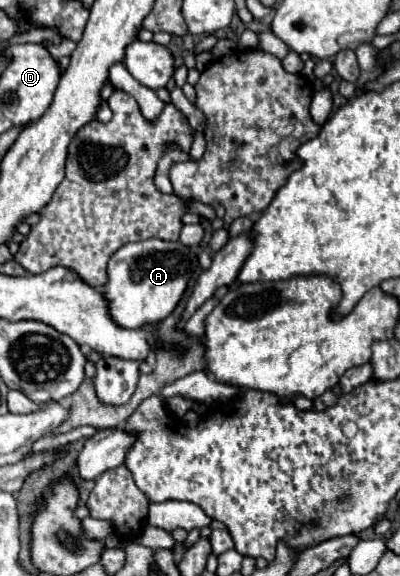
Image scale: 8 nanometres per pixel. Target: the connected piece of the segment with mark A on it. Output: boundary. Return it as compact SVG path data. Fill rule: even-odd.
M147 239L123 245L115 255L111 255L107 265L107 283L103 285L103 297L111 319L123 329L157 325L175 309L195 269L197 257L179 241Z

